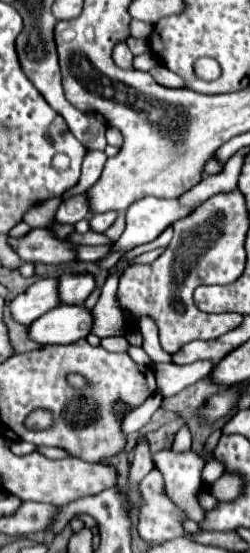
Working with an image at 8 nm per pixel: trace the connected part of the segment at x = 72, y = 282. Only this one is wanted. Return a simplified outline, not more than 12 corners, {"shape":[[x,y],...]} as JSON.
{"shape":[[63,274],[61,304],[83,304],[95,290],[93,274]]}

